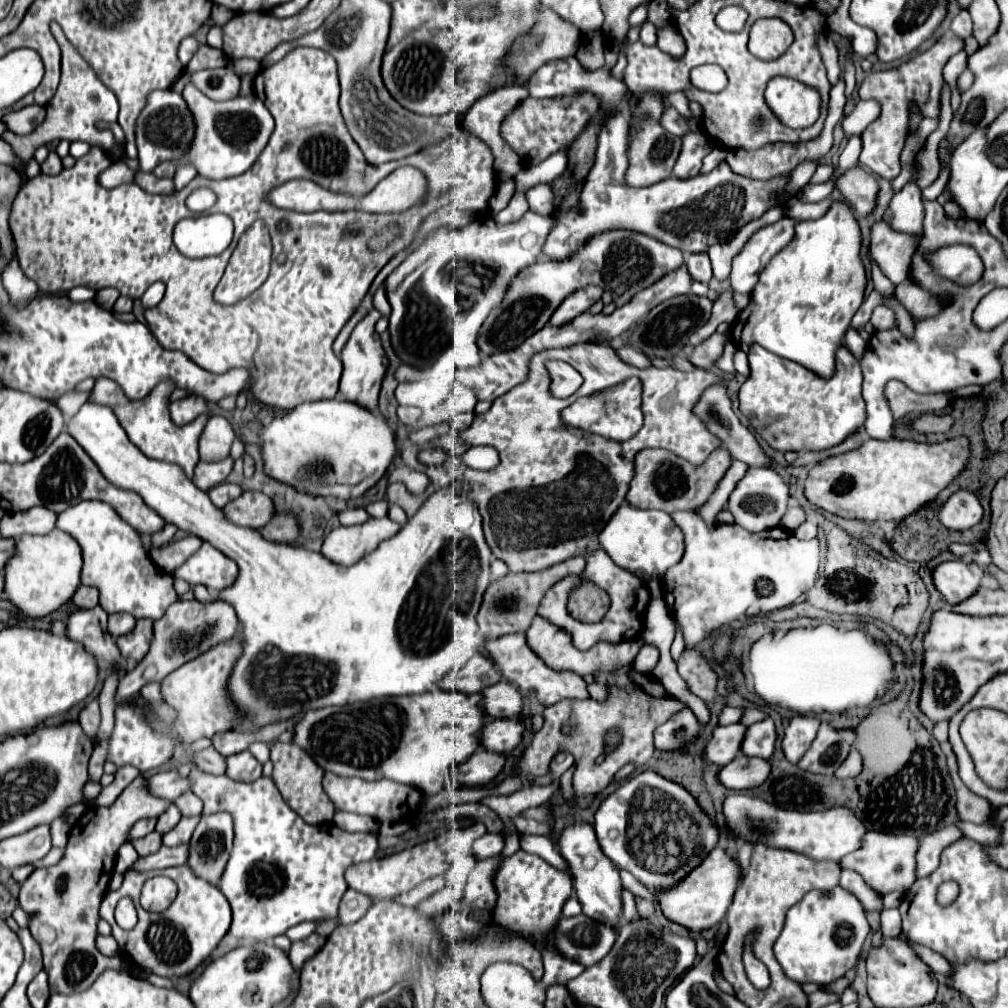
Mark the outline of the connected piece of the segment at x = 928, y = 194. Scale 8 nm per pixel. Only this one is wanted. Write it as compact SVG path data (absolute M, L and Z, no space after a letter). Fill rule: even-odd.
M942 169L942 173L940 173L940 177L930 185L930 187L926 187L924 191L922 191L922 195L924 195L924 199L930 199L930 201L934 201L942 191L944 191L944 185L946 185L946 179L948 179L948 173Z

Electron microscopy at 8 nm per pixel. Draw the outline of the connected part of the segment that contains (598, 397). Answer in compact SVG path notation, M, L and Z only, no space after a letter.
M630 377L614 387L598 391L588 397L576 399L570 407L562 411L562 417L568 425L580 427L590 433L604 435L608 439L630 439L642 427L642 411L640 411L640 383L636 377Z

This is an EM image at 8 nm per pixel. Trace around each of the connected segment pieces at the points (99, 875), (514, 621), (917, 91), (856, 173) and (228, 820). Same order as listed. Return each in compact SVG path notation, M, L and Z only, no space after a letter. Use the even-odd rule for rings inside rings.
M140 775L134 779L120 795L118 799L108 807L90 807L86 813L78 817L78 821L70 829L68 845L64 851L64 857L48 867L48 869L36 869L20 889L20 907L30 915L30 933L40 943L42 955L44 955L44 971L50 977L50 989L52 993L64 993L62 989L78 989L78 993L86 991L106 969L118 969L120 959L118 957L104 957L94 941L96 941L96 923L98 923L98 909L104 899L104 893L108 889L108 881L112 875L112 865L118 853L118 847L126 841L128 829L144 817L160 817L170 807L170 801L154 797L146 789L146 779Z
M572 557L566 559L546 571L538 571L538 573L510 573L502 579L496 579L490 583L490 587L484 593L484 601L482 607L476 615L476 621L480 625L480 633L486 641L502 637L506 633L526 633L526 629L530 627L532 617L536 615L536 609L544 597L544 591L550 589L554 583L558 583L560 579L568 577L568 575L578 575L584 571L584 557Z
M948 31L928 51L914 55L912 59L908 59L900 67L870 73L862 81L860 99L874 99L874 101L880 103L880 115L862 133L862 151L860 151L860 163L862 165L870 167L876 175L880 175L888 181L892 181L900 175L900 169L902 169L900 167L900 153L904 149L906 135L908 135L910 103L916 103L922 109L924 117L938 117L938 113L940 113L940 91L942 91L942 85L944 85L942 67L946 65L946 61L954 53L958 53L962 49L964 49L962 39L958 35L954 35L952 31Z
M852 167L844 175L840 175L834 185L840 189L844 199L856 209L860 217L866 217L874 211L880 187L872 173L860 167Z
M228 813L202 817L190 839L190 857L186 865L196 877L212 881L212 885L218 887L226 861L230 859L232 839L232 817Z

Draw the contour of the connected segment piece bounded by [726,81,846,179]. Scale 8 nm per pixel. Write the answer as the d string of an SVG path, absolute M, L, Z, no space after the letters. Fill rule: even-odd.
M840 81L838 85L832 87L830 91L830 107L828 107L828 119L824 123L824 129L820 133L818 139L814 141L808 141L808 143L798 143L798 145L786 145L786 143L770 143L770 145L764 145L760 149L754 149L754 151L744 151L744 149L728 149L728 155L726 155L726 163L730 165L730 169L734 173L746 173L748 177L752 179L774 179L774 177L786 177L792 173L792 169L800 163L800 161L818 161L820 157L824 157L830 147L832 147L832 131L836 127L836 123L842 119L842 109L844 109L844 103L846 103L846 95L844 95L844 81Z

